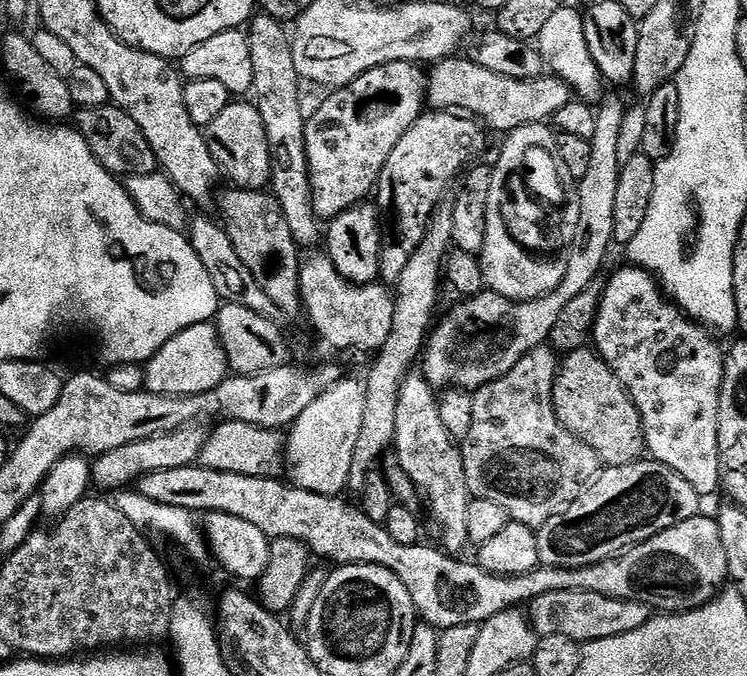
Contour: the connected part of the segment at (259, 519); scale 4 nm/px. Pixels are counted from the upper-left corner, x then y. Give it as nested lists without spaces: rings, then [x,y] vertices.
[[[191,464],[190,466],[182,466],[178,470],[158,470],[157,472],[151,472],[145,476],[141,476],[138,481],[138,491],[146,498],[150,498],[150,502],[158,502],[162,506],[178,506],[193,514],[207,514],[210,512],[234,514],[234,518],[242,518],[245,522],[250,522],[253,526],[258,526],[258,530],[262,530],[262,534],[266,534],[269,541],[282,539],[297,540],[307,546],[309,553],[311,553],[313,557],[325,556],[326,559],[333,560],[333,565],[336,566],[341,564],[373,564],[374,566],[382,566],[386,570],[390,570],[394,573],[402,582],[402,586],[406,586],[406,590],[410,590],[410,598],[414,602],[419,619],[425,624],[432,625],[432,627],[437,630],[443,630],[450,626],[466,626],[467,624],[482,625],[490,618],[494,618],[494,614],[502,614],[511,608],[527,606],[532,603],[534,598],[542,598],[546,594],[562,590],[582,590],[583,592],[604,594],[610,598],[622,598],[623,600],[629,600],[630,602],[642,602],[647,608],[653,609],[660,614],[689,612],[695,608],[700,608],[703,604],[709,604],[711,600],[716,599],[718,593],[725,587],[726,581],[729,579],[728,563],[726,562],[726,546],[722,546],[722,534],[718,530],[716,521],[711,515],[708,517],[704,516],[705,514],[698,514],[694,518],[686,518],[686,522],[678,522],[678,526],[670,526],[670,530],[662,530],[662,534],[654,534],[654,538],[650,538],[644,544],[638,545],[637,548],[630,548],[628,551],[620,553],[619,556],[611,556],[609,560],[603,560],[602,562],[591,564],[585,568],[545,568],[541,566],[535,568],[533,572],[527,572],[521,576],[494,576],[484,568],[480,567],[479,563],[472,562],[472,564],[467,564],[466,561],[462,560],[464,558],[453,558],[448,552],[441,550],[436,546],[435,548],[427,548],[427,543],[424,542],[411,544],[410,546],[402,546],[402,542],[394,542],[394,538],[390,538],[390,534],[385,525],[376,524],[363,510],[359,507],[351,508],[350,505],[343,501],[344,499],[334,496],[316,495],[313,492],[302,490],[301,488],[288,485],[287,483],[284,483],[284,485],[276,479],[278,478],[247,476],[246,474],[226,474],[225,472],[218,472],[216,470],[210,470],[209,468],[201,468],[196,464]]]

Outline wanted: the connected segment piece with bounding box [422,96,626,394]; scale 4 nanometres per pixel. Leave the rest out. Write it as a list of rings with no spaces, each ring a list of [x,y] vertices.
[[[618,97],[601,99],[596,108],[597,128],[590,146],[590,166],[575,189],[578,198],[578,222],[566,274],[559,277],[556,289],[537,300],[511,300],[491,290],[461,299],[460,305],[431,329],[422,353],[422,375],[435,390],[463,390],[475,394],[490,382],[510,374],[530,350],[548,344],[550,330],[558,322],[558,314],[570,298],[578,298],[590,282],[601,275],[600,267],[614,241],[614,198],[618,195],[618,174],[622,161],[618,158],[618,134],[626,104]]]

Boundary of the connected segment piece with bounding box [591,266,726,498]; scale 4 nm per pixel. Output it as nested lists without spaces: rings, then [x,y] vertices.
[[[627,266],[607,277],[600,309],[594,322],[591,343],[594,350],[610,366],[618,382],[630,394],[644,427],[644,447],[647,455],[658,464],[674,470],[701,498],[721,491],[720,451],[718,450],[718,410],[724,381],[725,349],[703,324],[684,315],[662,291],[651,272]]]

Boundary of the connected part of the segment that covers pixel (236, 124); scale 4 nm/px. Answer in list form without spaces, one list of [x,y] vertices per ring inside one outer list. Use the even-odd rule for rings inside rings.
[[[233,102],[218,114],[215,122],[210,122],[208,128],[203,129],[204,141],[208,144],[210,154],[214,162],[220,167],[225,177],[232,179],[231,183],[238,188],[245,188],[251,192],[259,192],[269,187],[272,178],[272,159],[270,158],[270,146],[266,138],[266,126],[262,122],[262,114],[258,114],[255,103],[239,104]]]

